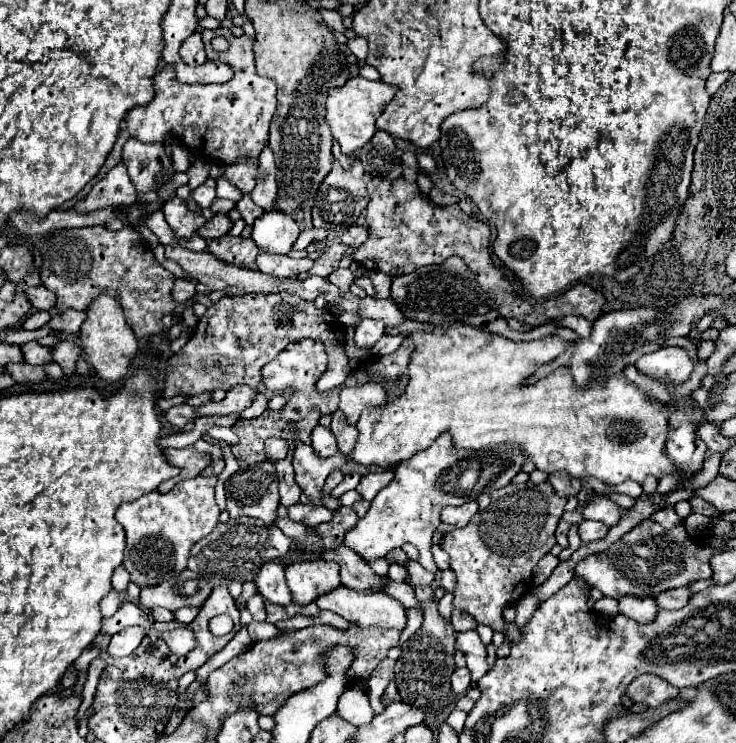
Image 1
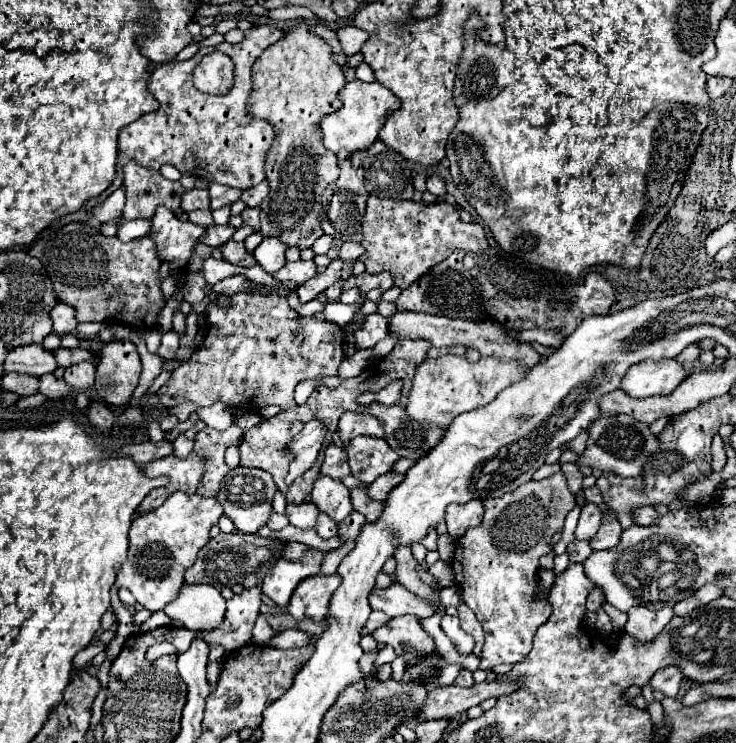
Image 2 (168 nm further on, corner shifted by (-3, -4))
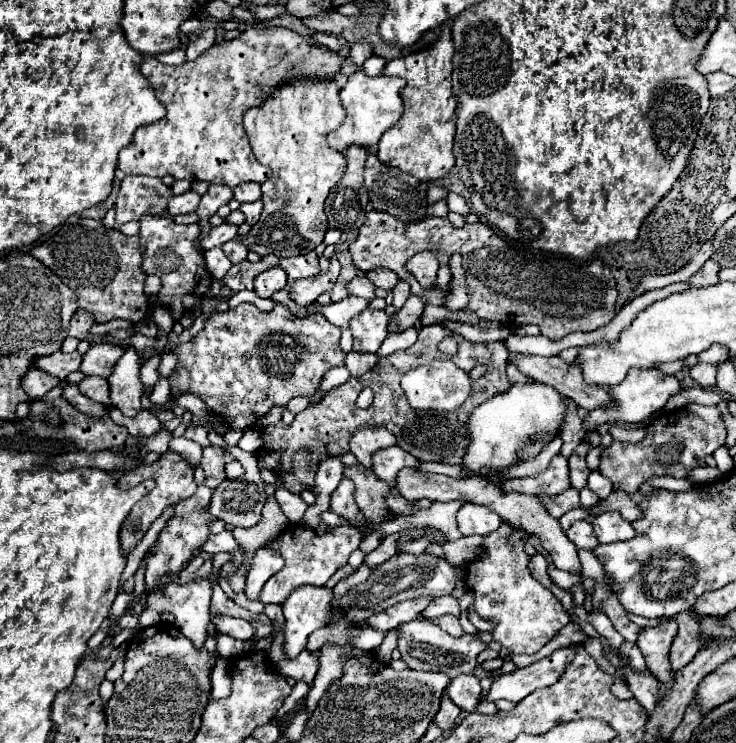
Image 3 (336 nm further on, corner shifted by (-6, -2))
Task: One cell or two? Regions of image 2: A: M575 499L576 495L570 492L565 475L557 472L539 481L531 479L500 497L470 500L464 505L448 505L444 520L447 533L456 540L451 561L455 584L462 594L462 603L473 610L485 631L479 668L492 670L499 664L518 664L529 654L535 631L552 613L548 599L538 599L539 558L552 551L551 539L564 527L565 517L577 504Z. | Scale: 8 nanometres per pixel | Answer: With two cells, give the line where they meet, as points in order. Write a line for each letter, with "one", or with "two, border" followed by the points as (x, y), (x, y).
A: two, border (482, 501), (483, 512), (480, 522), (470, 527), (456, 540)

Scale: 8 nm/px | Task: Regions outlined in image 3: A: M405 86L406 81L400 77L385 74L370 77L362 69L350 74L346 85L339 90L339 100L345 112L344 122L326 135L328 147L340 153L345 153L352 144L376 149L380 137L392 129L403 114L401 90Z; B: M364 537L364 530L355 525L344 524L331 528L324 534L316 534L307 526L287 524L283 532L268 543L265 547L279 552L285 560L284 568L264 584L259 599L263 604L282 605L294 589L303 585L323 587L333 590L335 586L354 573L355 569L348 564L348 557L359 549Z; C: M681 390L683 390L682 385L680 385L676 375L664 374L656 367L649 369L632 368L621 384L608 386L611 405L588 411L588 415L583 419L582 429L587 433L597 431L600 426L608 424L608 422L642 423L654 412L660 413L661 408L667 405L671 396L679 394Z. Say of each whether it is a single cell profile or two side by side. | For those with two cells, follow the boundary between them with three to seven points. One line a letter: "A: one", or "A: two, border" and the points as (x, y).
A: one
B: two, border (347, 563), (342, 565), (324, 585)
C: one

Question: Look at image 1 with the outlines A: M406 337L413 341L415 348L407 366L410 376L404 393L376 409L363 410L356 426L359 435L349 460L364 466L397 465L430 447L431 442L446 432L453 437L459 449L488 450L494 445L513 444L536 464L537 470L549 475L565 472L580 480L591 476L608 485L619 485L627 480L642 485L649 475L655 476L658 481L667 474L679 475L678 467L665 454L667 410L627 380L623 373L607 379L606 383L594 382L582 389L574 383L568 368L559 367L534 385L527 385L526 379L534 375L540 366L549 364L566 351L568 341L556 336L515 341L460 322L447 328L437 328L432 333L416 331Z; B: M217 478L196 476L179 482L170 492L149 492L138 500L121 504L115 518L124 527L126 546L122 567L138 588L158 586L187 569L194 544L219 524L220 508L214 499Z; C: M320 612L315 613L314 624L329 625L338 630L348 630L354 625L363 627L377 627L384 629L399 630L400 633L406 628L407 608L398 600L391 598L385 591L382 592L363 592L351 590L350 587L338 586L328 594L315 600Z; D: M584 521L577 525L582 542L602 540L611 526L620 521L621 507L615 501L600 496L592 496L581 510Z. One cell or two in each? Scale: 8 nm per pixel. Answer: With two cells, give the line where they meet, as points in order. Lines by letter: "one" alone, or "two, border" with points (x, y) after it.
A: one
B: one
C: two, border (320, 611), (334, 611), (355, 624)
D: two, border (584, 520), (599, 520), (609, 527)

